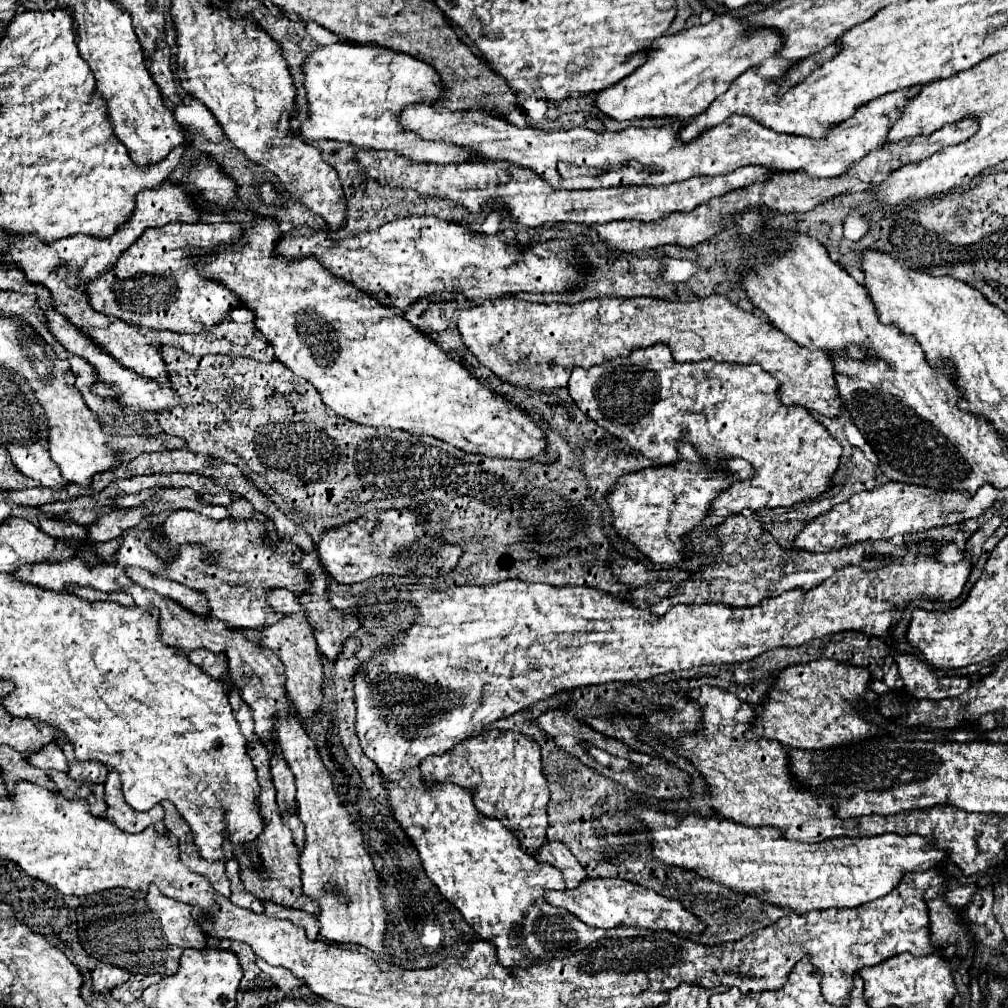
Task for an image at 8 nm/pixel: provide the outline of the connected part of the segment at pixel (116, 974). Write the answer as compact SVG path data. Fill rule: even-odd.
M98 963L92 971L92 989L94 991L110 991L130 979L130 973L124 973L124 969L116 969L108 963Z

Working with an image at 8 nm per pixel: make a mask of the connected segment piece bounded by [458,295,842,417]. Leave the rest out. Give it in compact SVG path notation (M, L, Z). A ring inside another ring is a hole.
M724 295L698 297L692 303L680 301L660 301L654 297L604 297L586 299L576 305L568 303L532 303L518 297L500 297L496 301L484 301L484 305L460 311L458 329L462 333L464 345L476 355L476 359L486 365L502 381L516 387L530 387L534 391L560 389L568 385L572 369L598 365L608 359L628 357L638 347L650 347L664 343L670 347L672 357L680 361L730 361L730 363L758 363L766 373L780 381L778 399L784 405L802 405L814 409L822 415L838 415L842 403L838 401L838 391L834 389L834 369L826 351L808 351L794 343L790 337L780 333L772 323L732 305Z

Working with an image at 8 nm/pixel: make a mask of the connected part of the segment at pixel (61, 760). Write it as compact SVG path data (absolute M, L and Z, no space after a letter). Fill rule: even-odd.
M58 743L52 745L44 745L44 749L36 751L36 753L26 753L26 759L44 771L68 771L68 761L60 749Z

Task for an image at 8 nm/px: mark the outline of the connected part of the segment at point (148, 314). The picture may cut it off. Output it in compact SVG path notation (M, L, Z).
M168 223L164 227L146 229L136 239L136 243L130 245L122 253L122 257L118 257L116 265L108 273L100 275L98 279L94 279L86 285L90 305L104 315L118 317L118 319L122 319L130 325L138 325L138 327L170 329L170 331L178 331L178 333L206 331L214 323L220 323L230 309L240 305L240 301L236 299L234 293L228 291L228 287L200 277L198 271L194 269L188 253L192 253L192 249L200 247L200 245L208 245L208 249L212 251L214 247L218 247L222 243L236 241L240 235L242 235L242 229L238 223Z

